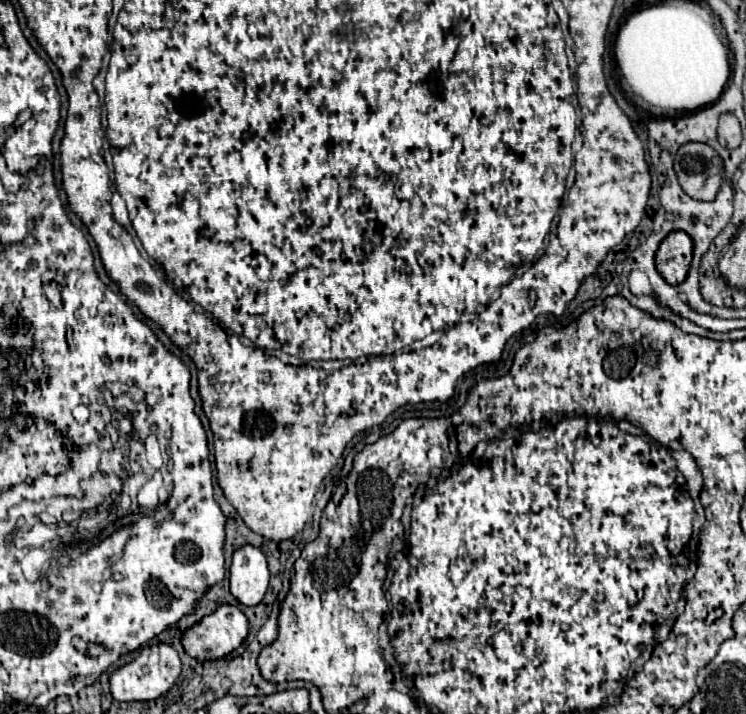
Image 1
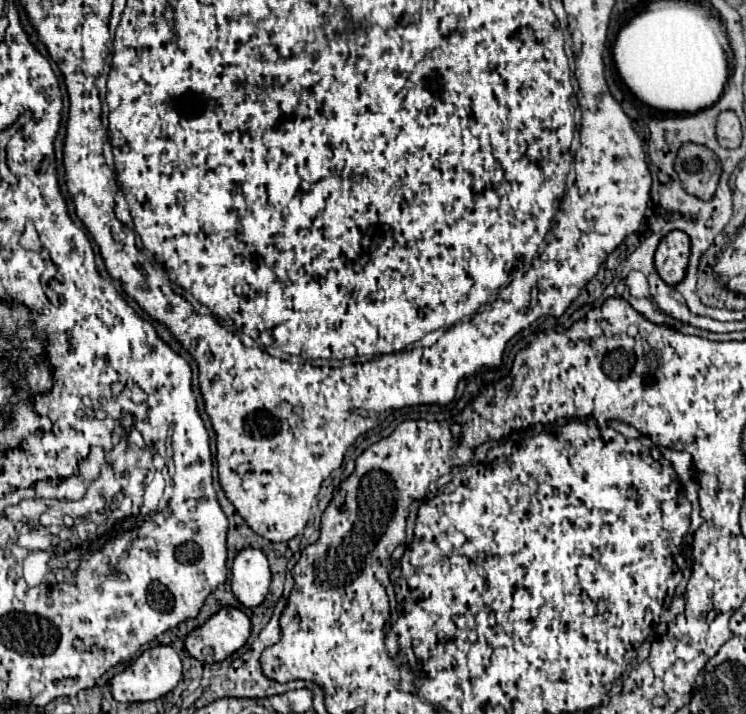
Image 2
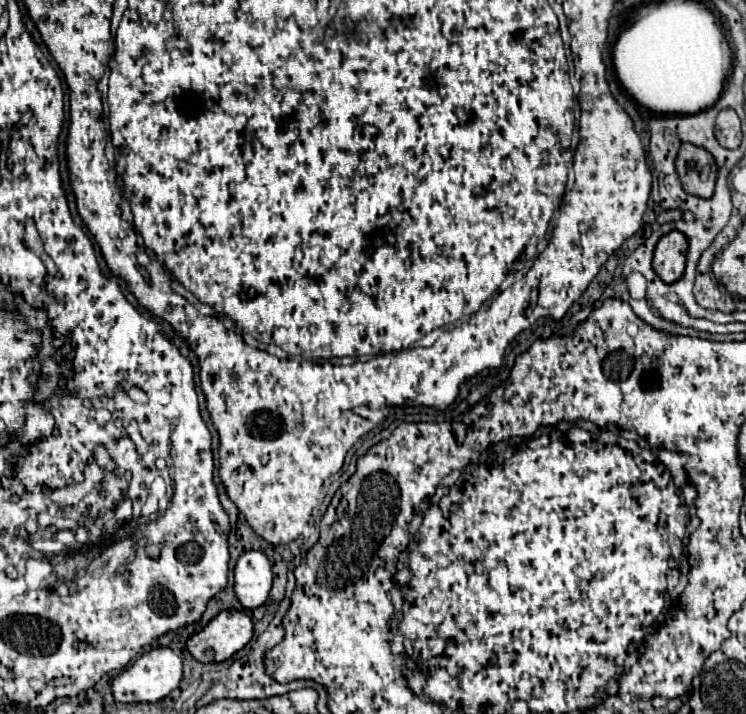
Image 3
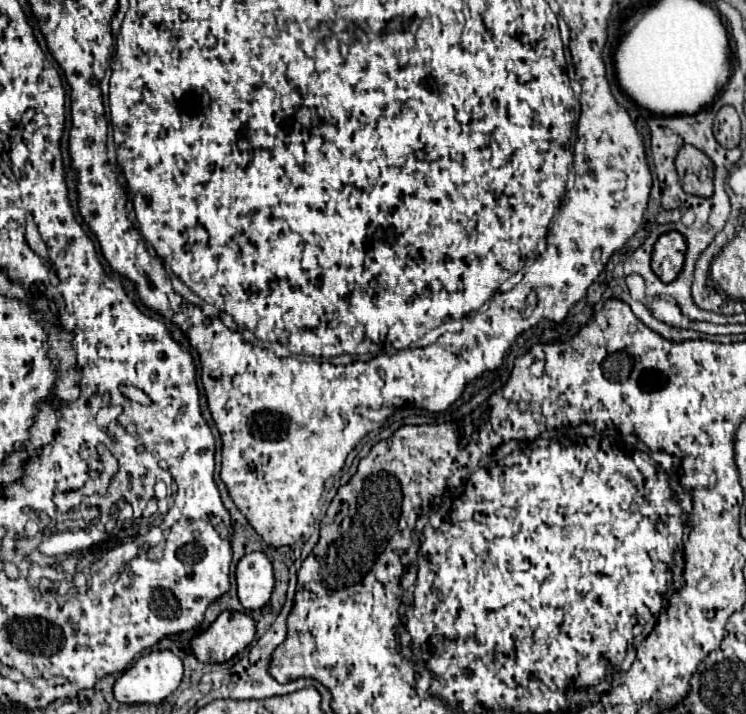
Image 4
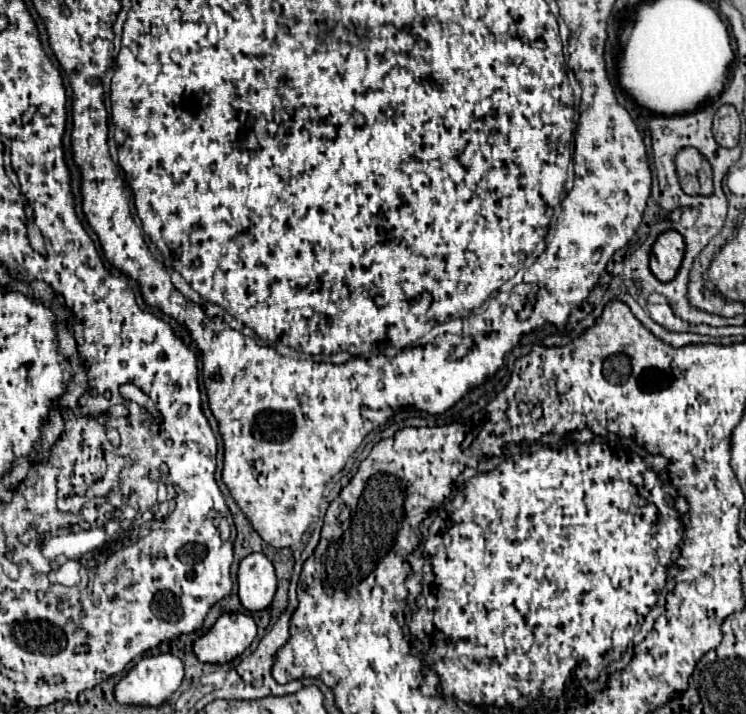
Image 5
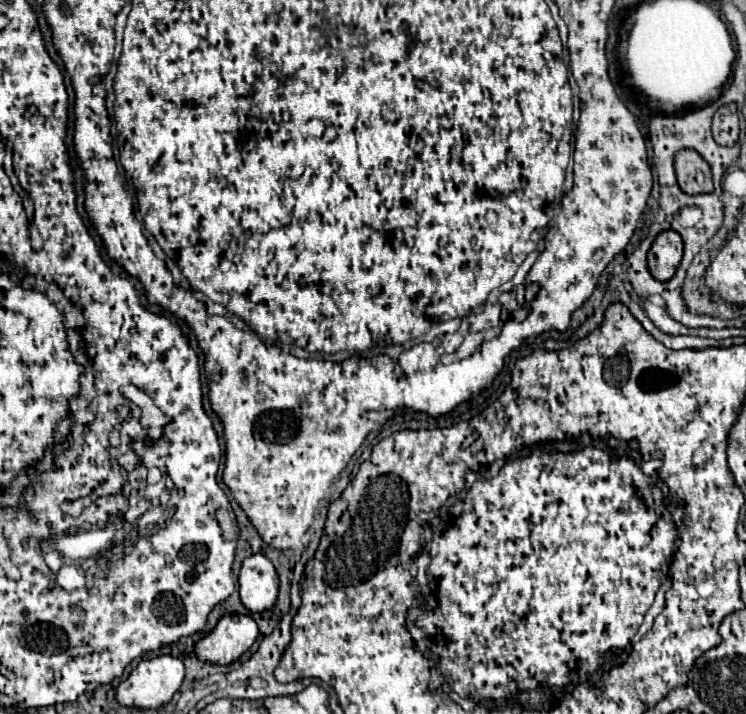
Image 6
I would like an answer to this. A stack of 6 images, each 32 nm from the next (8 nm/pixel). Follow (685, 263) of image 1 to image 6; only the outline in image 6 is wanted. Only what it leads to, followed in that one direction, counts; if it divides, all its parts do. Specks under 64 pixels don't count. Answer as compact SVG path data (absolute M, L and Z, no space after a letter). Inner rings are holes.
M666 230L658 234L648 254L648 268L652 276L660 282L668 282L682 260L682 250L684 250L684 244L678 232Z

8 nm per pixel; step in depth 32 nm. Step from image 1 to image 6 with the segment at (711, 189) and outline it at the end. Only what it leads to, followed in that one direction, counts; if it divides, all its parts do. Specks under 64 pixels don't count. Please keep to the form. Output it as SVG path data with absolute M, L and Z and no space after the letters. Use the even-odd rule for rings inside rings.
M692 148L680 150L674 158L674 168L678 184L686 194L710 194L712 192L712 172L708 162Z

